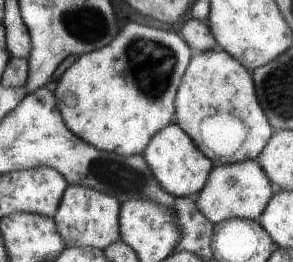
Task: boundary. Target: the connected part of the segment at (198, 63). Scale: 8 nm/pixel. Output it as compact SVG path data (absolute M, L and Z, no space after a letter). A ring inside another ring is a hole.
M205 50L202 54L191 58L181 84L179 84L175 106L175 122L192 137L199 150L207 154L207 158L210 158L214 165L255 159L275 131L259 104L252 73L223 50ZM219 114L233 114L245 122L245 126L237 126L237 128L229 126L233 142L241 140L239 138L241 134L245 138L241 140L237 150L233 154L229 154L227 158L215 158L219 154L209 148L209 144L207 144L209 134L201 132L201 126L205 124L207 116L211 118L211 116L219 116Z

